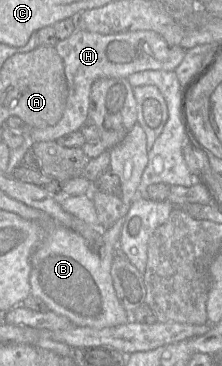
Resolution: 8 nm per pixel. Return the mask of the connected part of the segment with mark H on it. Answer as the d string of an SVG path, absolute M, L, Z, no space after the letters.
M76 30L67 39L58 41L55 49L64 63L67 84L67 99L60 121L46 128L29 128L28 137L32 142L56 141L58 138L78 131L88 119L91 87L101 78L126 78L145 70L175 71L185 56L185 50L169 45L153 31L132 31L103 35Z

